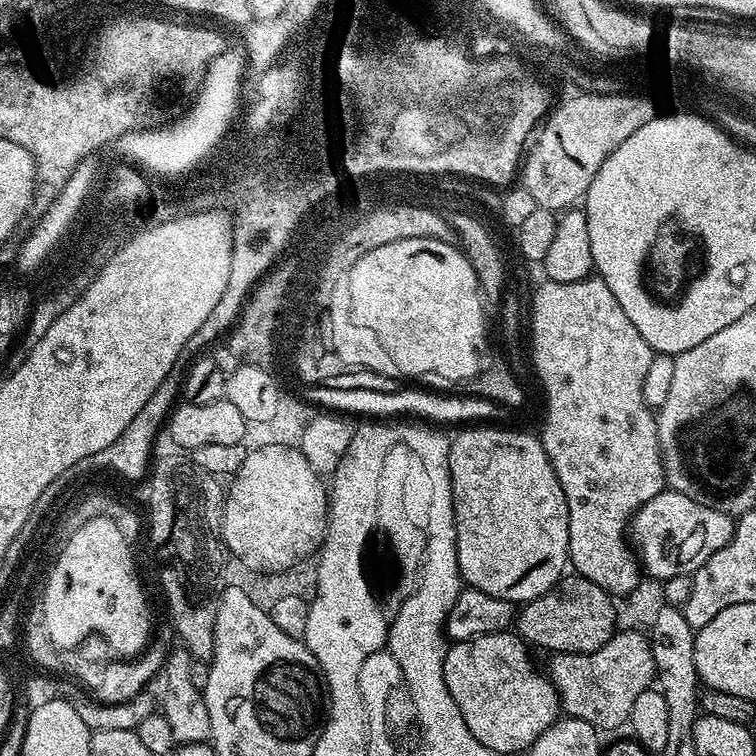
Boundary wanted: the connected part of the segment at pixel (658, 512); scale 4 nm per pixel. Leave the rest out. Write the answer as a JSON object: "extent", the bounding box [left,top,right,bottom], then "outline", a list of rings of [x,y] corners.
{"extent":[630,490,733,580],"outline":[[[665,490],[659,492],[654,498],[650,498],[646,506],[636,511],[630,525],[630,540],[647,575],[649,572],[656,580],[672,580],[675,576],[688,578],[704,565],[706,558],[710,558],[710,554],[722,550],[722,546],[730,542],[733,527],[733,517],[727,512],[710,510],[710,506],[702,506],[702,502],[694,502],[694,498],[686,498],[686,494]]]}

